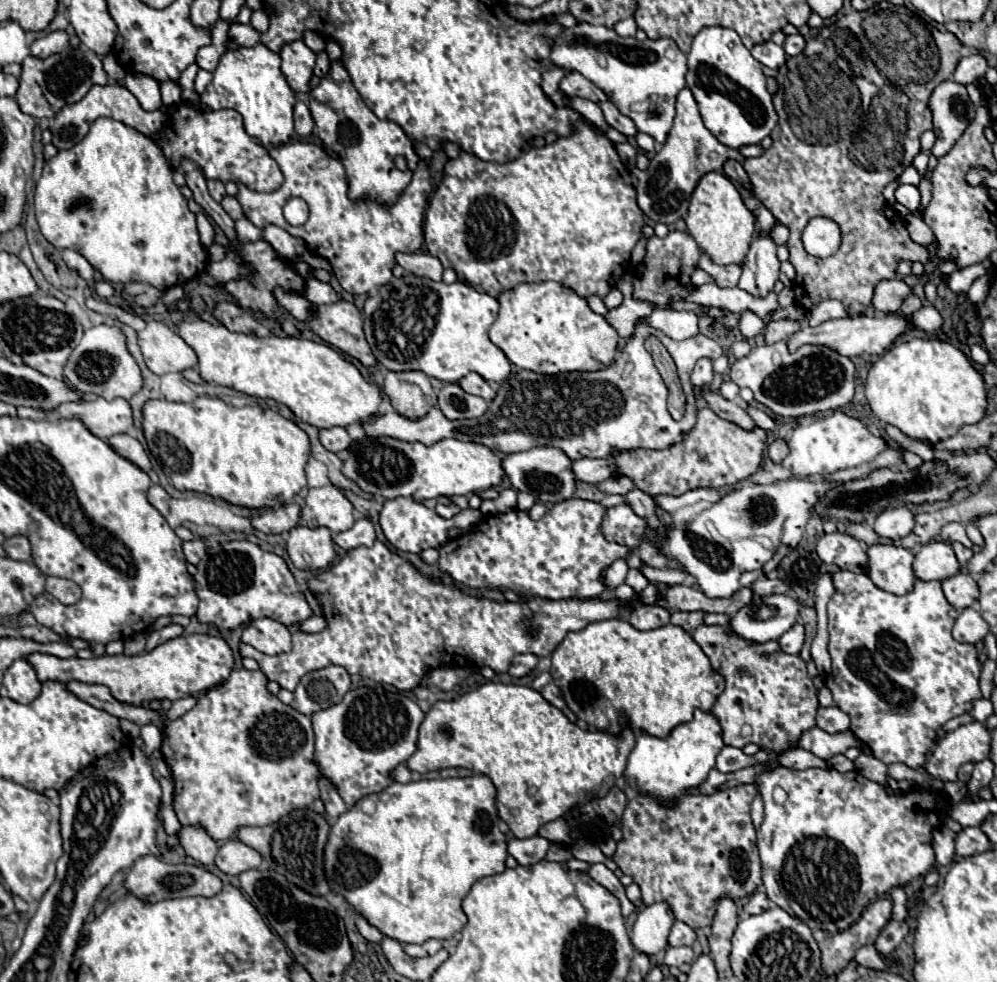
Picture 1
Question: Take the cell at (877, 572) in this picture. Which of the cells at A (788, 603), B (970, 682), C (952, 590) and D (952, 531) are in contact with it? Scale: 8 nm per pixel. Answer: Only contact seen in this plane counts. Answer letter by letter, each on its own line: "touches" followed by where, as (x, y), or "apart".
A: apart
B: touches (887, 590)
C: apart
D: apart

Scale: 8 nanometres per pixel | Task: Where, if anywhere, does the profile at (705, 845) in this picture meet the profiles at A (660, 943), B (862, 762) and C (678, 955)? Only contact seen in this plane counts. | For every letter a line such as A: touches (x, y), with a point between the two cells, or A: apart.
A: touches (666, 904)
B: apart
C: apart

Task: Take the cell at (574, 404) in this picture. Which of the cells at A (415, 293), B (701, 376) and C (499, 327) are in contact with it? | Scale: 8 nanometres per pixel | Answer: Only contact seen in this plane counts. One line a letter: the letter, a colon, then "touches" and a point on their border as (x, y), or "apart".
A: touches (508, 377)
B: touches (694, 367)
C: touches (568, 371)

